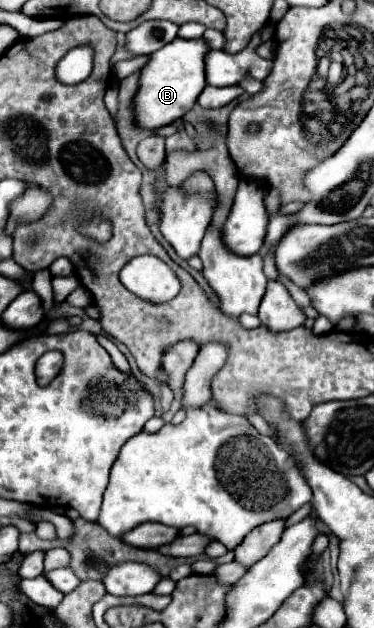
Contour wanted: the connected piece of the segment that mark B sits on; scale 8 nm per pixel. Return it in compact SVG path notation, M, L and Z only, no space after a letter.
M175 39L163 49L151 53L147 65L139 73L139 87L133 95L133 123L139 129L157 129L181 119L197 101L205 87L203 59L209 51L203 39Z

